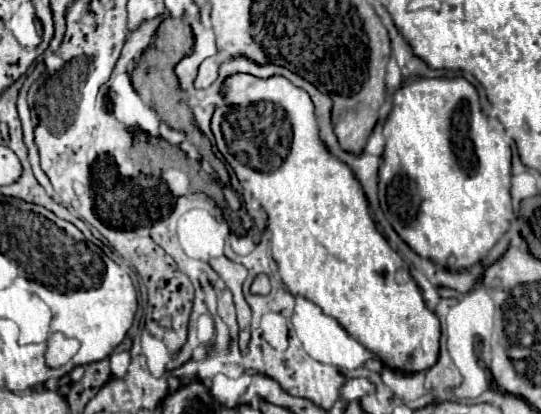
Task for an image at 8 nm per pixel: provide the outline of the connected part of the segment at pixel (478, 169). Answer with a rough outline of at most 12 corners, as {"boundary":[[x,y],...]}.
{"boundary":[[464,78],[384,124],[380,208],[422,258],[484,260],[514,218],[510,146]]}

